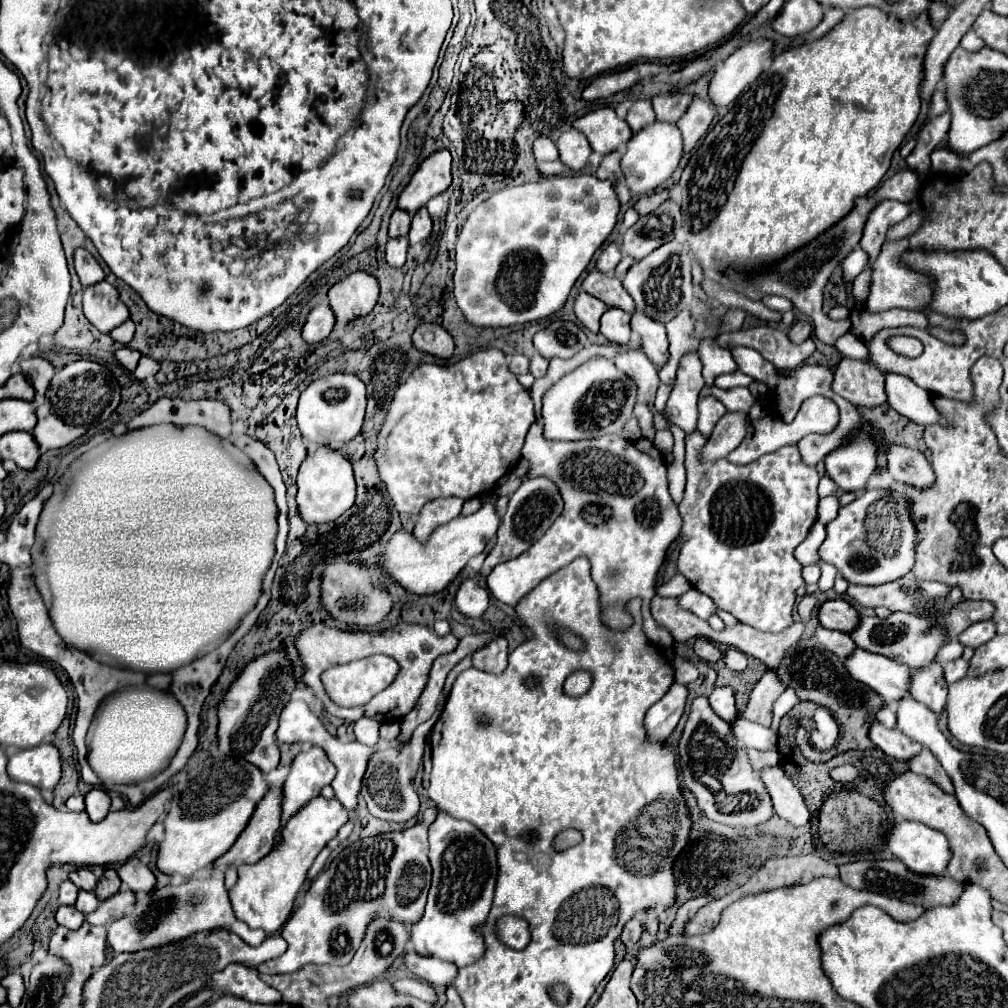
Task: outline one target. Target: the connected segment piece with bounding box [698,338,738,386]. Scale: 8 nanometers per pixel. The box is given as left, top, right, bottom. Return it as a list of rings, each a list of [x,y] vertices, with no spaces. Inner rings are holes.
[[[704,338],[700,342],[698,356],[702,362],[702,376],[704,376],[705,385],[708,386],[712,386],[716,376],[726,374],[726,372],[734,372],[738,368],[730,350],[718,348],[718,344],[714,344],[714,338]]]

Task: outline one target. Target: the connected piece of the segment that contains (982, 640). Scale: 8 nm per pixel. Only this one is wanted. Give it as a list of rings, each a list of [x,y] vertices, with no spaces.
[[[984,620],[984,622],[976,622],[976,624],[972,624],[970,628],[966,628],[966,630],[958,636],[958,640],[960,640],[960,644],[966,646],[966,648],[978,648],[978,646],[986,644],[990,638],[994,638],[994,634],[996,634],[994,622],[992,622],[992,620]]]

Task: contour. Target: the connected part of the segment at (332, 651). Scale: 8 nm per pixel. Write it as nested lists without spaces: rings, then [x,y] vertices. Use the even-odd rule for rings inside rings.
[[[316,624],[316,626],[300,630],[300,634],[294,640],[298,656],[304,662],[302,682],[314,692],[316,698],[322,700],[328,714],[338,716],[338,718],[348,720],[348,722],[356,722],[362,716],[372,718],[376,714],[386,714],[386,716],[392,716],[392,718],[404,718],[414,708],[420,694],[424,692],[426,682],[428,682],[428,674],[432,670],[432,664],[434,664],[436,656],[454,652],[456,644],[458,644],[458,640],[452,638],[452,636],[438,638],[428,626],[412,626],[412,624],[398,624],[396,628],[386,630],[386,632],[344,632],[344,630],[330,628],[326,624]],[[372,654],[386,654],[400,664],[400,674],[396,676],[394,684],[390,688],[386,688],[384,692],[380,692],[378,696],[374,696],[366,706],[356,706],[356,708],[336,706],[326,696],[326,692],[322,688],[322,682],[320,682],[320,674],[330,666],[348,664],[352,660],[360,660],[360,658],[372,656]]]

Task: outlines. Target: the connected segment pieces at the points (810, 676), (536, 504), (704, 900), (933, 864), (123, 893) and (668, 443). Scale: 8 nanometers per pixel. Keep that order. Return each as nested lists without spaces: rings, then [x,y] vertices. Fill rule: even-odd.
[[[800,640],[796,646],[792,646],[784,654],[784,660],[780,662],[780,666],[774,672],[776,672],[776,676],[780,678],[780,682],[786,688],[796,690],[798,700],[816,702],[818,706],[828,708],[832,712],[832,716],[838,720],[838,726],[840,726],[842,734],[840,734],[840,740],[836,742],[836,746],[826,750],[826,752],[814,750],[810,746],[802,746],[800,750],[808,760],[812,760],[812,762],[828,762],[830,758],[834,758],[836,754],[846,752],[846,750],[872,748],[872,742],[868,740],[868,728],[870,728],[870,724],[874,720],[874,714],[882,706],[882,700],[872,688],[852,680],[838,656],[834,656],[832,652],[820,648],[814,640]]]
[[[546,476],[526,478],[510,498],[502,526],[498,530],[496,548],[486,556],[480,574],[486,578],[494,566],[498,566],[500,562],[512,560],[512,558],[520,556],[524,550],[528,550],[538,538],[544,536],[544,532],[550,528],[550,524],[562,514],[562,508],[564,508],[564,500],[562,500],[560,490],[556,488],[556,484],[552,480],[548,480]]]
[[[704,894],[704,896],[690,898],[686,904],[682,904],[682,906],[678,908],[678,912],[676,912],[676,920],[674,920],[674,924],[670,926],[668,934],[680,934],[680,932],[682,932],[682,926],[696,914],[696,910],[702,908],[702,906],[706,906],[706,904],[710,904],[712,900],[714,900],[714,896]]]
[[[898,820],[888,834],[888,848],[916,874],[942,874],[950,860],[946,836],[920,822]]]
[[[122,888],[120,892],[116,892],[116,896],[100,902],[100,906],[86,916],[86,922],[94,926],[106,926],[116,918],[124,916],[130,904],[134,904],[134,892],[128,888]]]
[[[666,430],[666,432],[656,432],[656,436],[654,436],[654,446],[660,448],[662,452],[672,452],[674,440],[672,440],[670,430]]]

